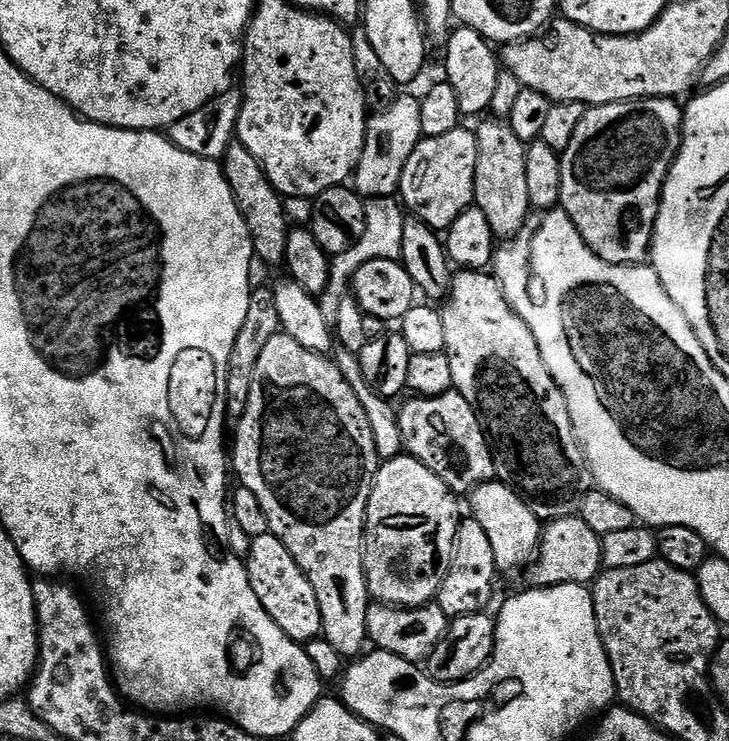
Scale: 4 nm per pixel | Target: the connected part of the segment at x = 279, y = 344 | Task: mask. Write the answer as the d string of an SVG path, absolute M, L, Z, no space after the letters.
M278 335L270 338L270 342L258 358L258 366L254 369L254 382L250 382L250 398L246 402L246 410L242 418L235 425L236 441L230 444L230 464L234 469L239 483L246 490L251 490L258 498L262 510L266 513L268 531L277 536L290 550L294 562L302 566L302 574L310 578L310 586L314 586L314 595L318 597L318 606L322 610L322 636L338 650L338 654L345 658L356 658L365 651L368 635L366 634L366 610L370 603L368 595L368 583L364 573L364 519L372 493L372 483L376 477L376 471L380 468L382 459L376 452L375 436L371 432L370 420L362 408L362 403L350 388L350 383L343 377L342 370L328 356L319 356L316 352L306 350L306 346L298 346L294 338L286 335Z

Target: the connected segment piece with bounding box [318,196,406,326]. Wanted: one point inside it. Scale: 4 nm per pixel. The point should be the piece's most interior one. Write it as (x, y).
(385, 217)

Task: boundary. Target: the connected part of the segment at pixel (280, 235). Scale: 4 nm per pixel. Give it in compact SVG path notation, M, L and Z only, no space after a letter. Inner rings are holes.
M233 142L226 150L222 159L224 177L234 194L234 202L246 222L246 230L250 230L252 250L257 261L260 260L270 267L276 268L284 264L286 258L286 238L290 231L290 221L284 212L284 200L270 178L264 172L264 167L246 150L246 146Z

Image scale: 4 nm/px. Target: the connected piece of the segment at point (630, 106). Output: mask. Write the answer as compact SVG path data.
M655 96L649 100L627 100L589 107L570 146L560 158L562 194L559 207L574 222L582 242L611 264L643 264L652 251L652 235L660 209L660 195L684 135L684 114L675 99Z

